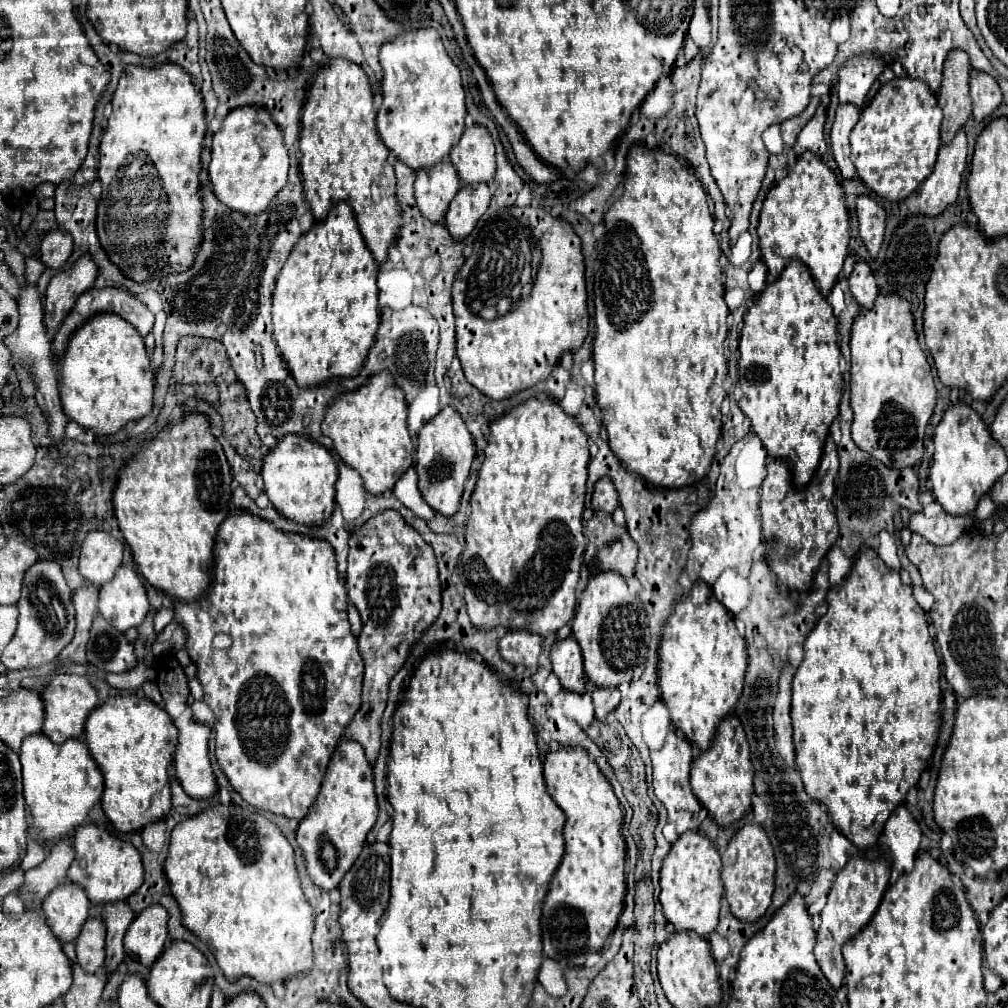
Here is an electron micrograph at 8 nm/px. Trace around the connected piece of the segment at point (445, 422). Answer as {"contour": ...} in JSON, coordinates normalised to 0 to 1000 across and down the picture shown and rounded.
{"contour":[[[448,403],[438,405],[429,417],[425,417],[415,429],[415,442],[413,442],[413,470],[415,470],[415,484],[419,494],[429,502],[429,506],[448,512],[452,510],[460,486],[460,478],[464,476],[468,456],[472,452],[470,435],[464,429],[458,413]]]}

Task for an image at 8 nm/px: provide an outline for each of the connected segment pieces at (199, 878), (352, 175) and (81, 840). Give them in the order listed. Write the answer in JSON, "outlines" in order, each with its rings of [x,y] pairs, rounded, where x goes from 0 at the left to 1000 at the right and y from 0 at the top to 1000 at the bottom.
{"outlines":[[[[214,798],[210,804],[187,812],[171,823],[163,863],[169,885],[181,903],[181,917],[206,938],[228,974],[248,968],[258,976],[270,978],[276,972],[282,974],[310,962],[312,903],[298,879],[292,841],[272,815],[254,806],[244,804],[242,808],[238,800]]],[[[333,58],[313,71],[300,105],[298,149],[302,194],[312,216],[319,218],[331,202],[345,200],[369,254],[375,262],[383,260],[385,248],[395,238],[399,206],[393,196],[391,165],[385,161],[387,149],[373,131],[369,87],[363,71],[351,62]]],[[[85,817],[73,827],[75,851],[67,863],[67,873],[77,877],[89,891],[91,897],[109,897],[129,891],[143,875],[143,861],[139,845],[125,833],[111,829],[107,823]]]]}

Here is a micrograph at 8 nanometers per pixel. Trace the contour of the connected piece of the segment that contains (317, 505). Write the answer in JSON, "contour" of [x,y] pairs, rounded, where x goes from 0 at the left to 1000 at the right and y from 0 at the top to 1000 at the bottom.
{"contour":[[[286,431],[278,435],[276,442],[262,454],[260,474],[262,488],[268,494],[270,502],[286,516],[312,522],[323,518],[323,514],[327,514],[331,508],[335,460],[321,442],[304,433]]]}

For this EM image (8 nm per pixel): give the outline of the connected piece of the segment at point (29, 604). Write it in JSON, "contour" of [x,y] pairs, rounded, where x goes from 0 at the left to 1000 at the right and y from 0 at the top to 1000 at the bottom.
{"contour":[[[36,558],[28,565],[28,569],[24,571],[18,605],[18,625],[2,649],[2,659],[6,661],[6,665],[36,663],[40,659],[54,657],[60,645],[71,635],[75,623],[71,589],[56,558]]]}

